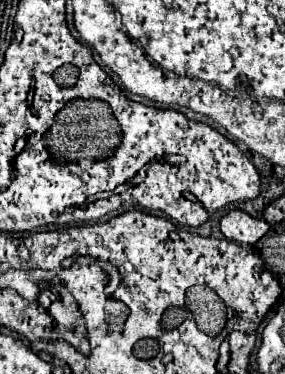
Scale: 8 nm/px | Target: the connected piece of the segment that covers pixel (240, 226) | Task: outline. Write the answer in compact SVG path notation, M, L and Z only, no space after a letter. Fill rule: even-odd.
M231 210L221 218L221 232L227 240L239 244L255 244L261 236L265 236L269 224L265 220L251 218L243 210Z

